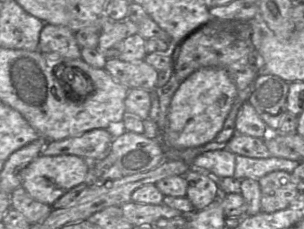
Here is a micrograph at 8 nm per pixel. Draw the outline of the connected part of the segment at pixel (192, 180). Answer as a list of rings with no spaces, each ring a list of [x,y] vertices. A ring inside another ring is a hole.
[[[191,168],[184,178],[187,183],[186,197],[195,211],[207,208],[221,195],[217,180],[206,172]]]

